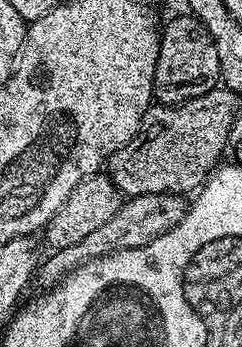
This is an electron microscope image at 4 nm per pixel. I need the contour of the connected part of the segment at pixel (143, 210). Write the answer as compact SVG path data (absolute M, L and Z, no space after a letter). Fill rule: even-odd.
M152 193L151 195L139 195L122 200L120 207L99 227L91 231L75 247L63 247L62 249L50 252L49 258L42 260L39 265L39 281L45 287L60 282L67 273L72 273L78 265L93 260L94 257L105 257L108 253L118 253L124 249L143 247L151 243L159 235L171 231L185 218L187 201L184 196L176 193Z

